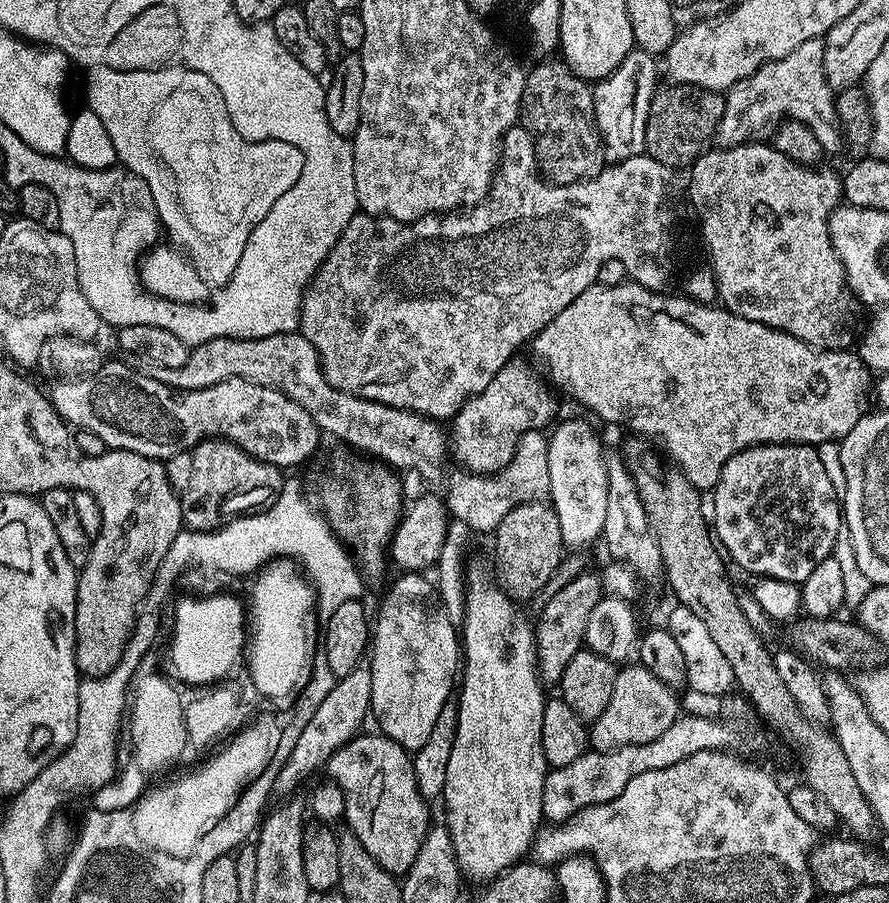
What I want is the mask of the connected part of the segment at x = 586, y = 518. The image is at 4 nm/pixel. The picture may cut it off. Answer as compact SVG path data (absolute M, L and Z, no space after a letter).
M562 420L551 429L552 437L549 435L546 440L550 474L548 496L553 510L558 514L565 549L580 550L576 548L584 548L595 540L597 543L604 530L608 461L595 430L586 421Z

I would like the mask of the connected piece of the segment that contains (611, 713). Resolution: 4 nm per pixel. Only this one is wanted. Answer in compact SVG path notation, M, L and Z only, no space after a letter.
M639 662L629 663L617 671L614 691L610 693L610 703L598 718L591 721L588 734L589 745L595 751L609 752L622 746L634 746L642 742L654 742L661 734L666 734L670 726L681 715L682 708L676 701L677 693L666 682L654 678Z

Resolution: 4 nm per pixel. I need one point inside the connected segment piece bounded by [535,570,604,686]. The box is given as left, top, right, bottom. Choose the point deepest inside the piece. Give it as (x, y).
(560, 634)

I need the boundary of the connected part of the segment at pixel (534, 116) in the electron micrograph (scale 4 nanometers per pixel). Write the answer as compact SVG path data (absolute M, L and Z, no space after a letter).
M552 58L549 64L544 64L540 68L540 84L532 84L532 82L525 83L524 93L522 94L522 102L520 103L520 118L519 123L532 133L536 141L536 166L537 169L546 177L549 184L577 184L580 180L592 180L603 168L606 167L604 159L604 143L600 140L600 131L596 125L594 118L594 98L592 97L593 85L589 81L583 80L578 74L574 74L564 63L563 59Z

